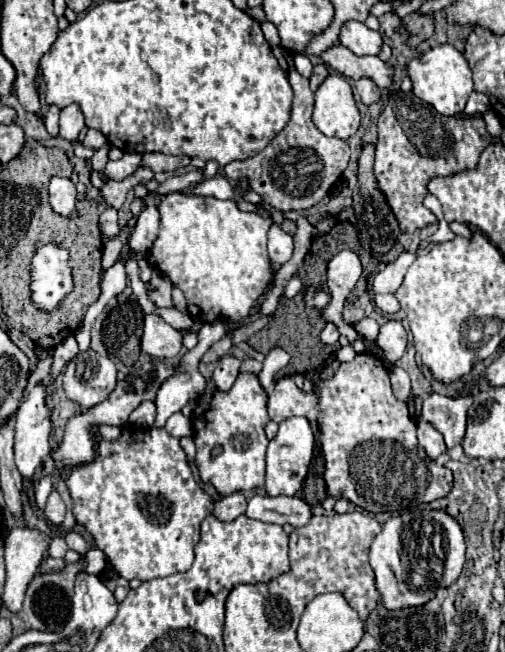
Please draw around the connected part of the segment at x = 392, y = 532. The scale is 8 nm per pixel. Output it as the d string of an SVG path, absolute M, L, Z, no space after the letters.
M414 510L392 516L370 548L370 566L388 610L420 606L434 598L440 586L450 586L464 566L464 532L456 518L440 510Z

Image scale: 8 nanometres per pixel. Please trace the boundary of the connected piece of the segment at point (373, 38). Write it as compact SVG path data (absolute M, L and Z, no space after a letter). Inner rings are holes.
M350 20L340 30L340 44L352 50L356 56L368 56L368 54L376 56L382 48L382 36L364 26L362 22Z

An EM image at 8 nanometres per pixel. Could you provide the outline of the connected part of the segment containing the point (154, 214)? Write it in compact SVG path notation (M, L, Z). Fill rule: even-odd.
M148 204L142 214L138 216L138 224L136 224L136 230L130 238L130 248L136 250L138 254L146 256L146 250L150 252L152 248L152 242L156 240L158 236L158 220L160 220L160 214L158 214L158 208L154 204Z

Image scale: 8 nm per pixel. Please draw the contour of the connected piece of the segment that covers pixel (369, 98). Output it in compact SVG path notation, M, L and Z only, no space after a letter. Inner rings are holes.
M368 78L356 80L356 90L358 90L358 94L366 106L380 100L380 88L374 84L374 80L368 80Z

